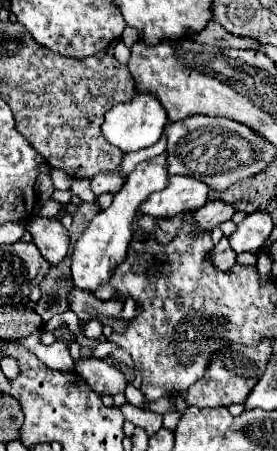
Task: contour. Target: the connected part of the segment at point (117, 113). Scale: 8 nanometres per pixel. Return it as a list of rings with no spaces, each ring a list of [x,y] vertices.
[[[136,92],[132,100],[122,102],[122,104],[114,104],[106,112],[104,124],[102,124],[102,136],[112,146],[116,146],[124,154],[128,154],[128,152],[136,152],[136,150],[142,150],[142,148],[156,144],[162,136],[166,122],[168,122],[168,118],[164,114],[164,108],[160,106],[160,100],[152,92]]]

